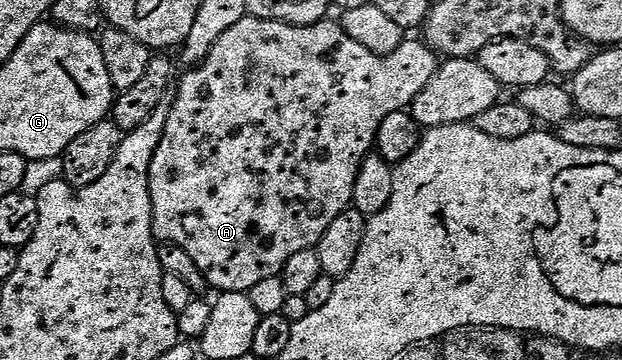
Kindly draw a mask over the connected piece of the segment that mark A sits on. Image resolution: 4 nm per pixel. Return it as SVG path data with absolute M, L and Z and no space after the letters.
M243 17L234 27L230 27L230 31L226 31L226 35L222 35L222 39L218 39L218 43L214 43L204 62L189 68L185 72L188 74L184 78L181 76L175 86L176 101L171 102L172 110L166 121L162 143L158 143L158 151L154 151L154 159L150 163L148 186L152 200L152 234L157 242L177 245L182 247L182 251L187 251L190 259L198 263L198 271L202 271L209 286L220 293L247 293L257 283L262 283L262 279L279 277L293 255L298 255L298 251L315 249L322 235L326 235L326 227L330 227L342 211L350 208L358 171L373 152L382 123L390 115L405 112L422 87L434 79L441 64L436 52L420 39L405 39L398 51L379 57L374 51L366 51L362 43L350 39L344 28L332 19L325 19L317 25L287 25L257 17Z

